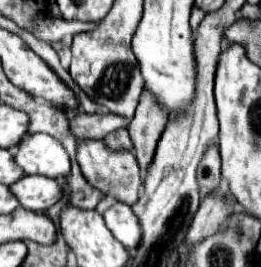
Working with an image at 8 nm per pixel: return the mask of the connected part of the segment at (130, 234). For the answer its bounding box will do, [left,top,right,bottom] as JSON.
[104,202,142,250]

